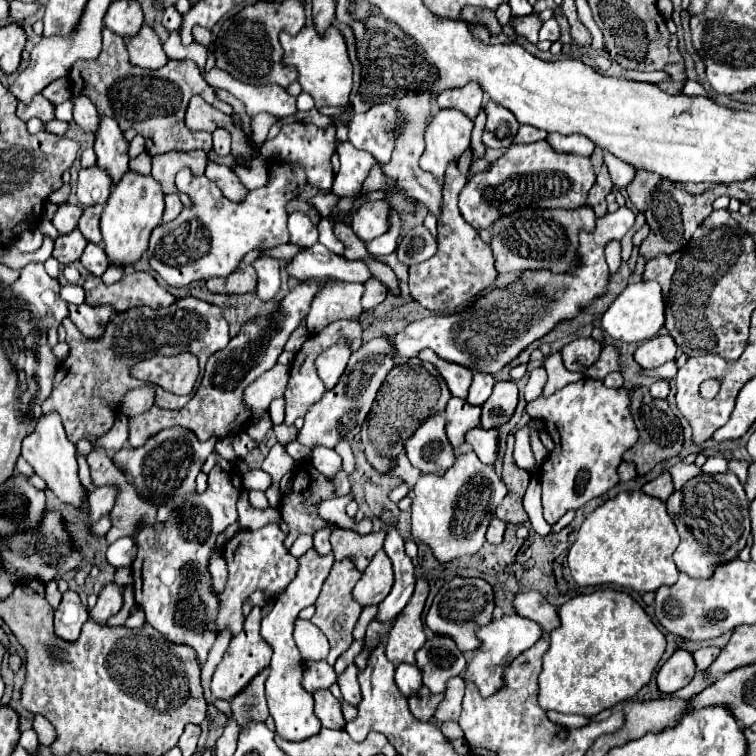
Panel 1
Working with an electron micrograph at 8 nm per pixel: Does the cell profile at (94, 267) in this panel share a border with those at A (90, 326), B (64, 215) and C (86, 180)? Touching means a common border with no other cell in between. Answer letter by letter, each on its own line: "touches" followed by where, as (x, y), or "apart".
A: apart
B: apart
C: apart

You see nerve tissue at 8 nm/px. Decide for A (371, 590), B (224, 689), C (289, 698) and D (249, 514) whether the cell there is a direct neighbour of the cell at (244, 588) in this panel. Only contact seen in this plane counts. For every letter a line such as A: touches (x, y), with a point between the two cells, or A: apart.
A: apart
B: touches (240, 628)
C: touches (289, 583)
D: touches (260, 528)

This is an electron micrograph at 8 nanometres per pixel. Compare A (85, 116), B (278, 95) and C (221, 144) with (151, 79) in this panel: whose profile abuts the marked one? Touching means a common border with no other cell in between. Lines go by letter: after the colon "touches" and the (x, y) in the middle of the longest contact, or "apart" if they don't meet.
A: touches (92, 103)
B: touches (207, 82)
C: touches (212, 141)

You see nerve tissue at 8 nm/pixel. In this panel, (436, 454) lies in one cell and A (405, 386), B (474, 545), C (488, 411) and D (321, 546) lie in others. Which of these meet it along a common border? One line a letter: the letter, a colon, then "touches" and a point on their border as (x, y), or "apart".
A: touches (420, 426)
B: touches (444, 472)
C: apart
D: apart

